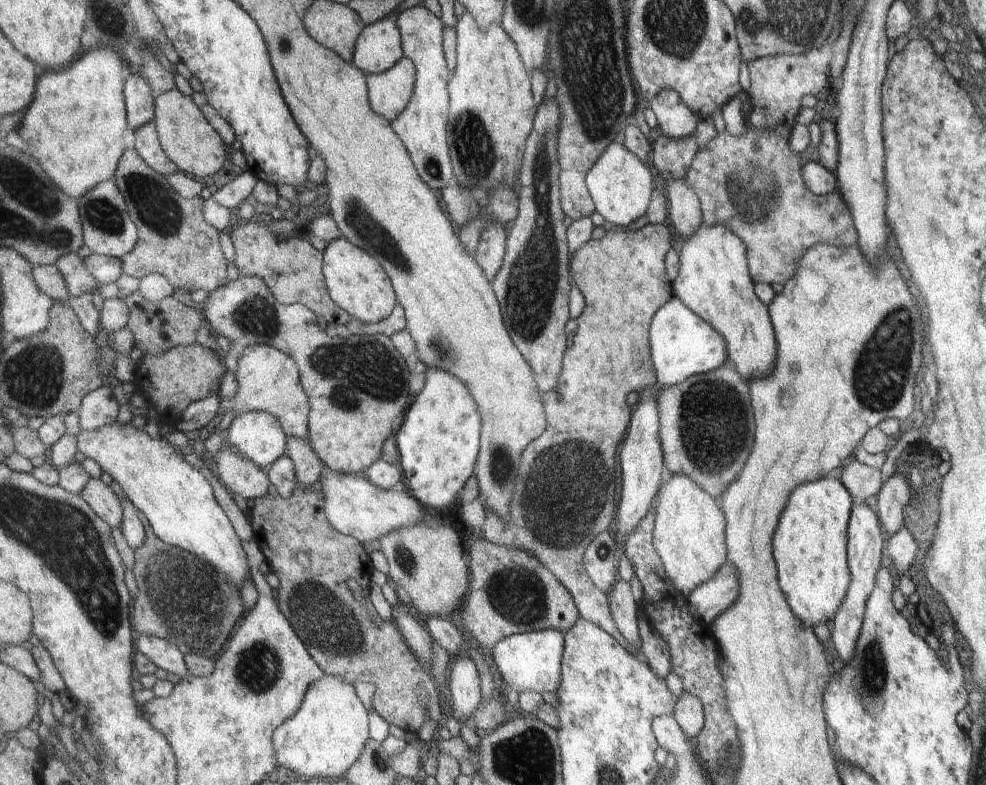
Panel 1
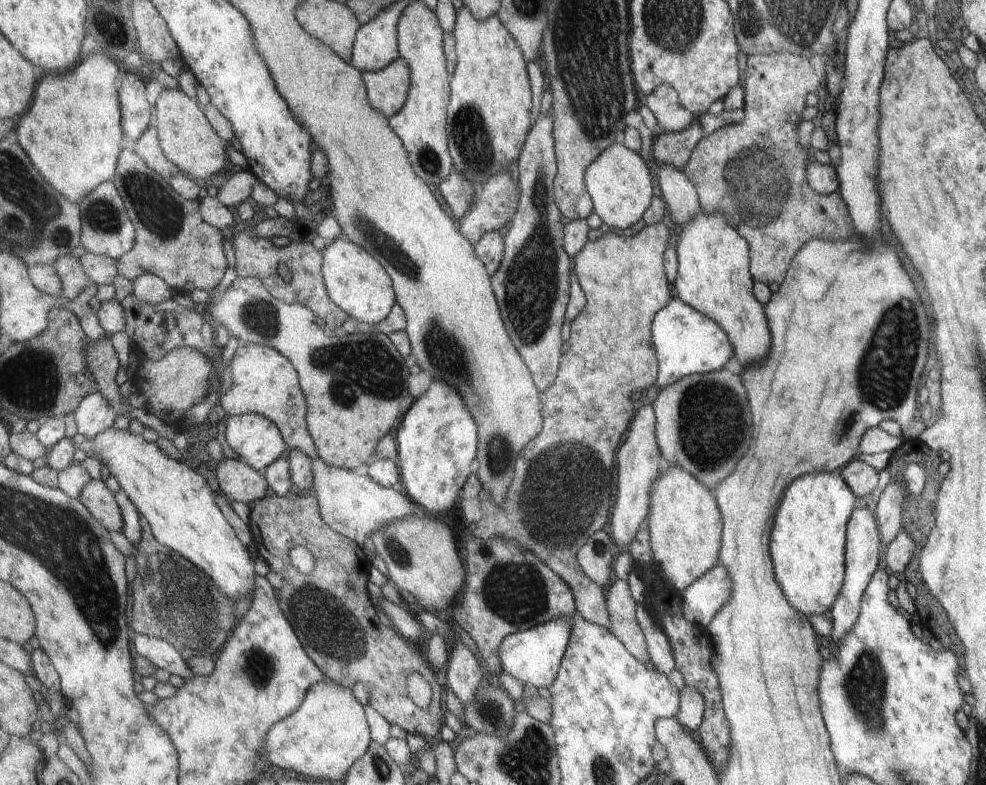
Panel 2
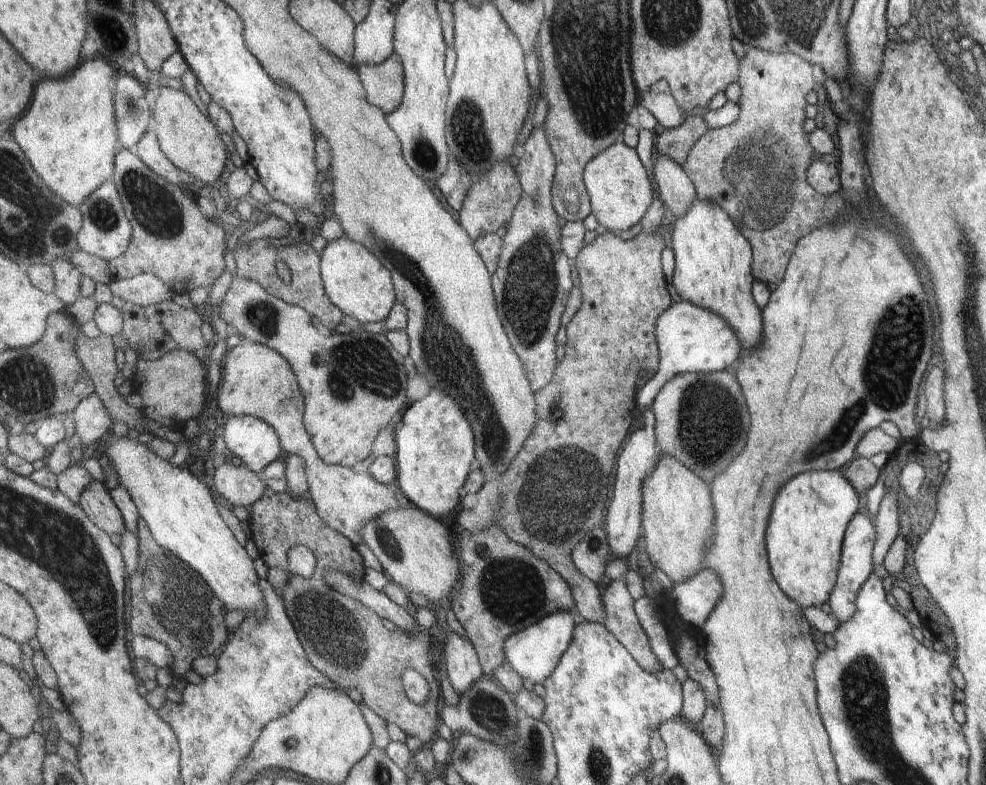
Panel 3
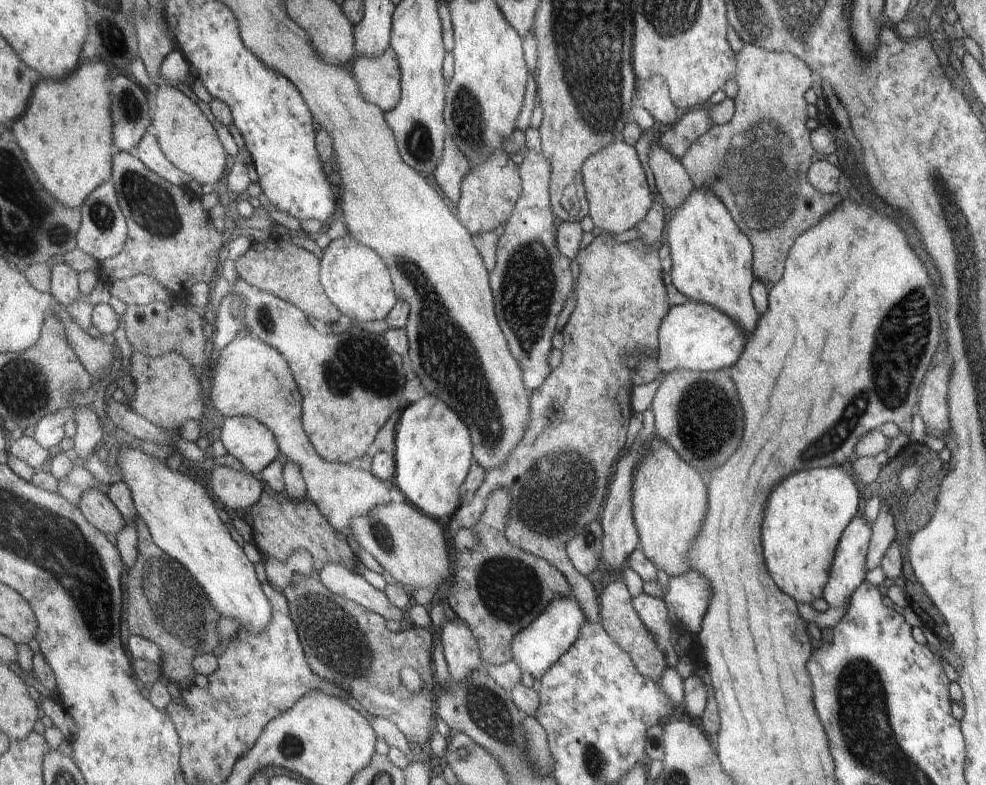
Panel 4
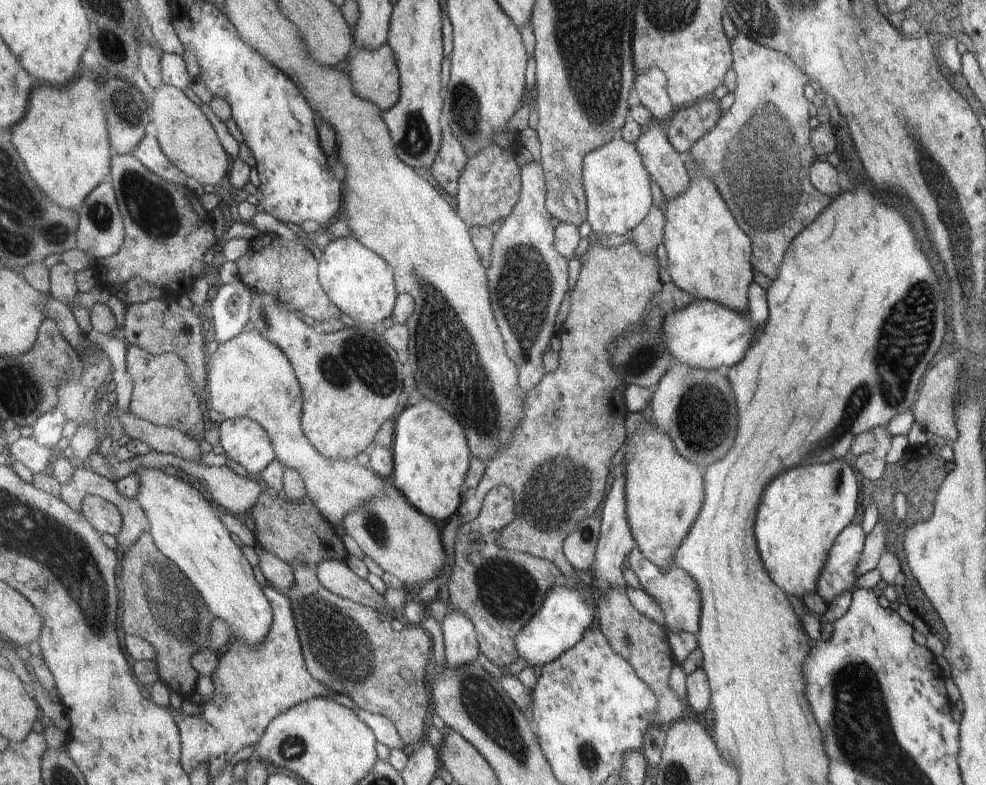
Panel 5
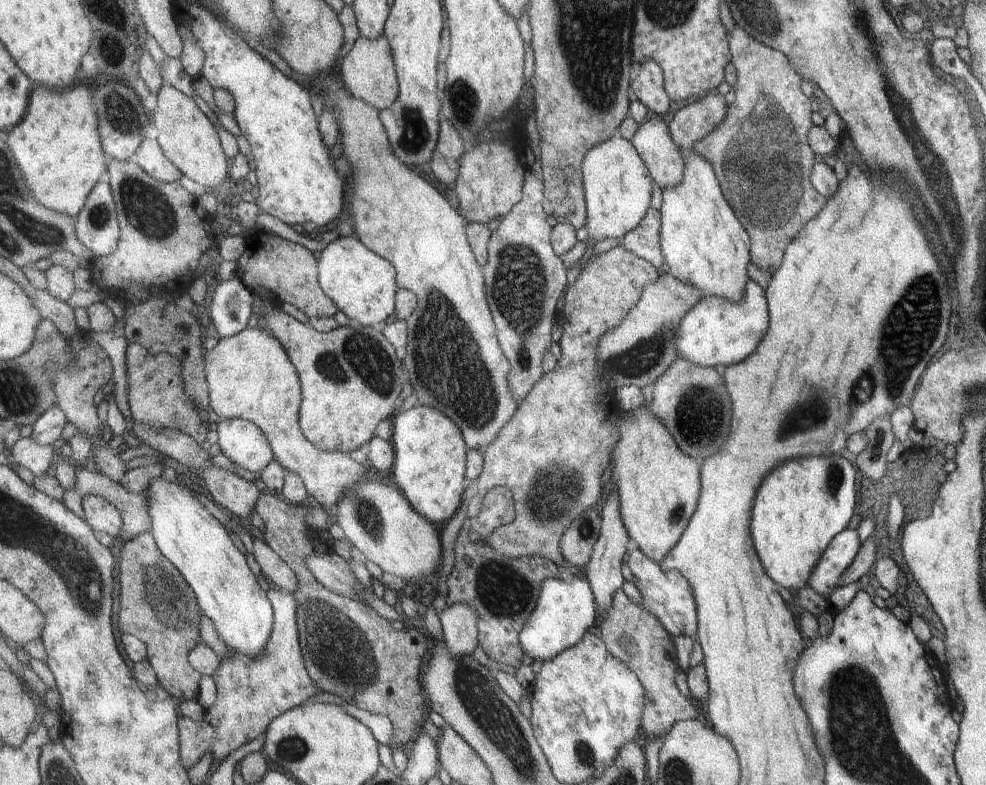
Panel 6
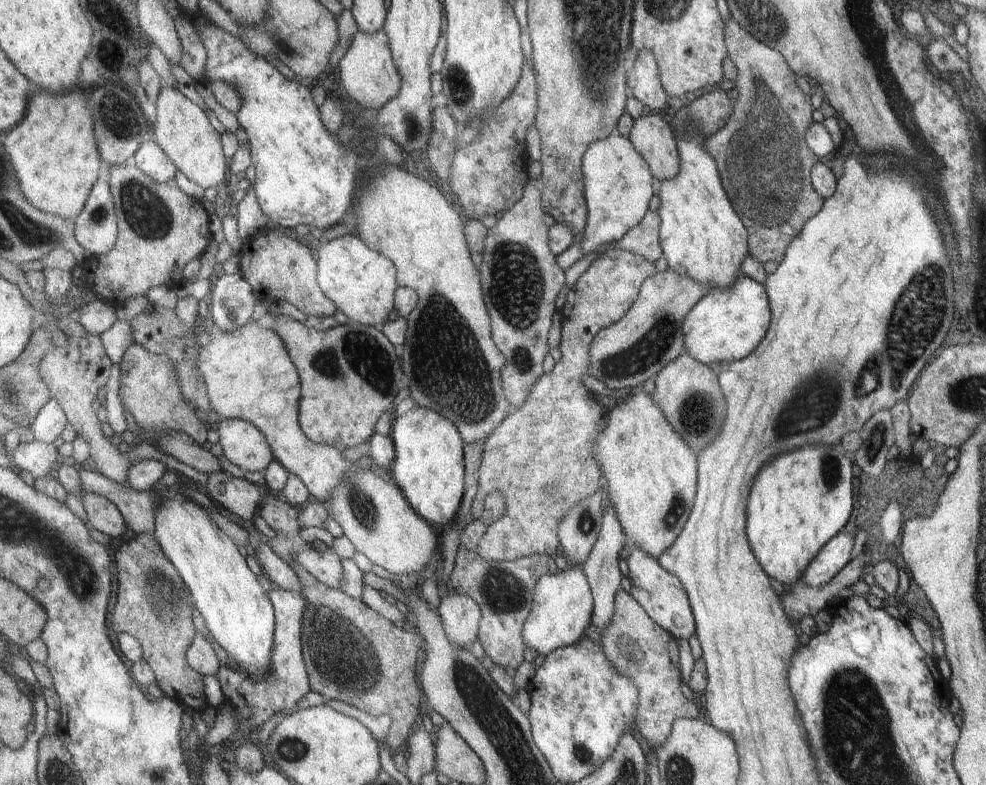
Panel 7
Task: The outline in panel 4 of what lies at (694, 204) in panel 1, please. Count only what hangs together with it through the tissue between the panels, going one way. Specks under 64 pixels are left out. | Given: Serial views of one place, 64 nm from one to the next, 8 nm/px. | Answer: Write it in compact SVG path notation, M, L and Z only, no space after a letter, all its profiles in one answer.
M660 139L652 148L649 146L648 156L649 166L655 176L656 188L662 199L672 210L681 208L692 196L692 192L696 190L693 179L684 163L667 149L664 149L660 145Z

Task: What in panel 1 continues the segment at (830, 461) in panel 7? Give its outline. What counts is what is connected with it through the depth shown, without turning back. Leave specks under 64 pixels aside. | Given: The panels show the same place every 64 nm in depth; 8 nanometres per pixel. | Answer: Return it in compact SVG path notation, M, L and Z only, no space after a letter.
M825 477L797 485L772 534L776 579L795 618L813 627L833 618L845 596L850 574L846 561L846 524L853 499L836 479Z

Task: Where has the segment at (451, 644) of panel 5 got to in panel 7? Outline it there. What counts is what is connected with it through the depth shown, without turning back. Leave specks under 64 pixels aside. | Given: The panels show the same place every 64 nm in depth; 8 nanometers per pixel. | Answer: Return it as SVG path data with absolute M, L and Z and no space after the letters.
M448 594L440 602L439 616L449 640L456 647L470 650L478 637L482 619L481 607L473 598Z

